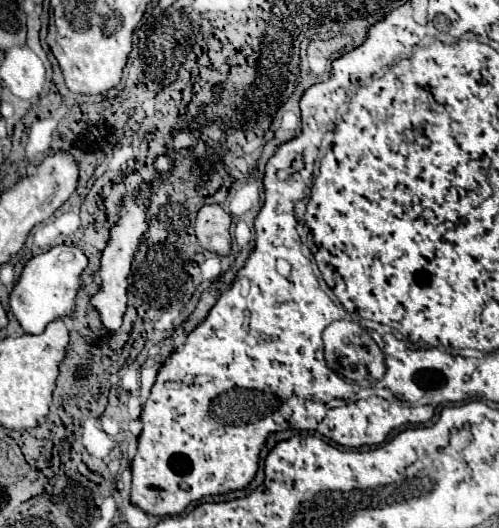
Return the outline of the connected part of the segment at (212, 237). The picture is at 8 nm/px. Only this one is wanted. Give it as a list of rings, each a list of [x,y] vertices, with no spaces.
[[[203,205],[195,221],[195,235],[199,239],[199,245],[217,255],[229,255],[231,253],[229,225],[231,217],[219,205]]]

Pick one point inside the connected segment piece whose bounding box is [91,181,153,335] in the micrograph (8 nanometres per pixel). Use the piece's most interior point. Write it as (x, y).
(110, 301)

